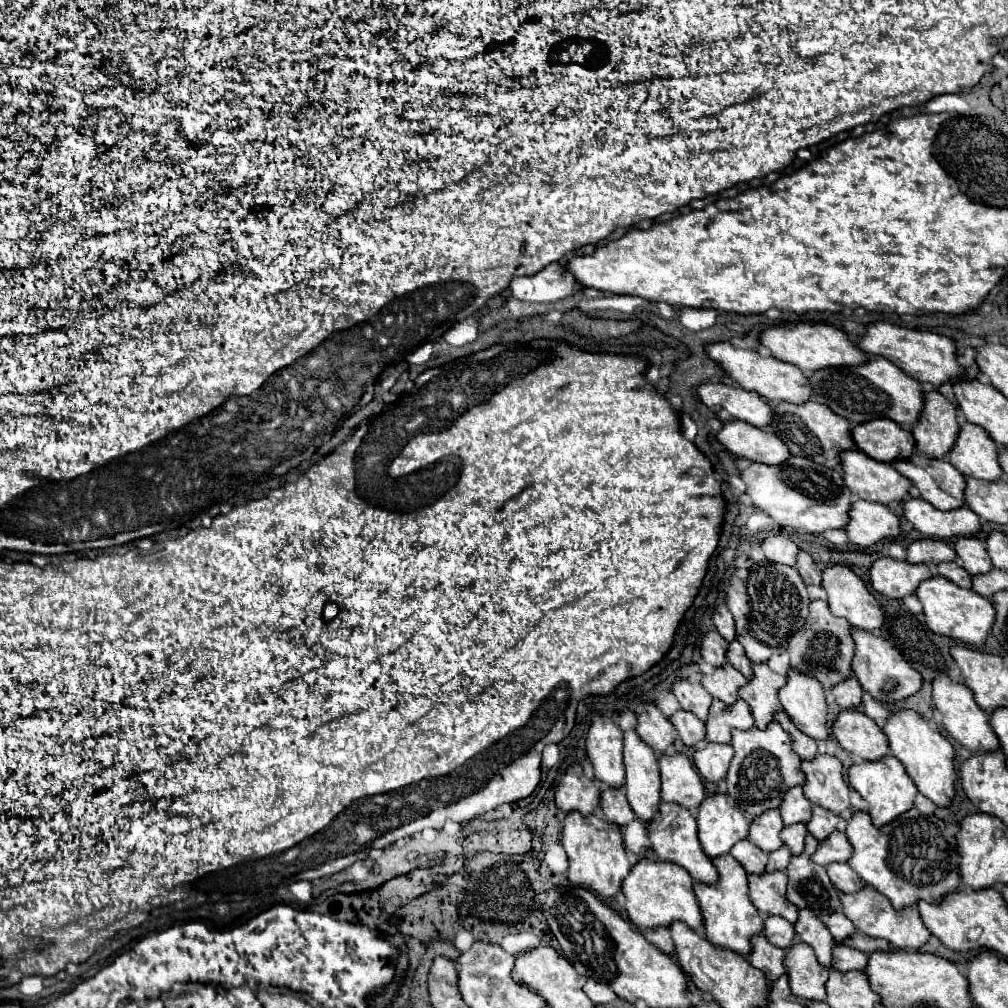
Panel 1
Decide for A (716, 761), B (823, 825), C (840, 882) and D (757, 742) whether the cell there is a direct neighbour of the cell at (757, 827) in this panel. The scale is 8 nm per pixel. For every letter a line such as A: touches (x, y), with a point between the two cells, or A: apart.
A: apart
B: apart
C: apart
D: touches (764, 811)

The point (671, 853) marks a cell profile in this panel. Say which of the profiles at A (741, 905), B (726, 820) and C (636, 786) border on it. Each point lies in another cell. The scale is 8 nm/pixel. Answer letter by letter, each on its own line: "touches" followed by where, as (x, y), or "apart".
A: touches (717, 877)
B: touches (699, 839)
C: touches (655, 815)

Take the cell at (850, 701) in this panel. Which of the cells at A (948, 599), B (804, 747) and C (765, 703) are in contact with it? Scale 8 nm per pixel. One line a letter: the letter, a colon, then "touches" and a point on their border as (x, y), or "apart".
A: apart
B: apart
C: apart

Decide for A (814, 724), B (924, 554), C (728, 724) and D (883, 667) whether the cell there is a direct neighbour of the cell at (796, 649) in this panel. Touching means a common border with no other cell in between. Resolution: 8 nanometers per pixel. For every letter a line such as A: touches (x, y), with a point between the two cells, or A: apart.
A: touches (810, 677)
B: apart
C: apart
D: touches (854, 651)

